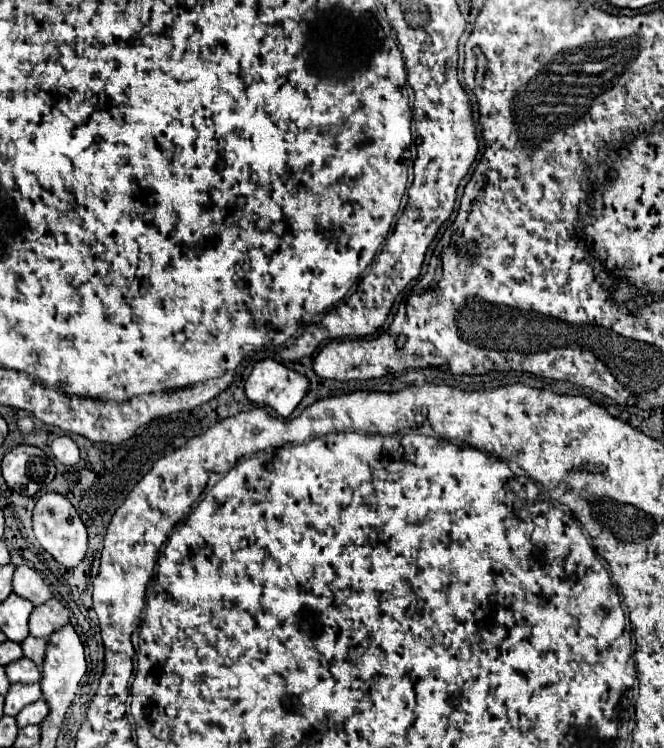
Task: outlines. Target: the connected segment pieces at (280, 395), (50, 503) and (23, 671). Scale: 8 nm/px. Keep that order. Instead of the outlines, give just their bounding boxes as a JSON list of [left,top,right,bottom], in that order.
[[245,358,309,418],[33,492,87,566],[5,658,41,684]]

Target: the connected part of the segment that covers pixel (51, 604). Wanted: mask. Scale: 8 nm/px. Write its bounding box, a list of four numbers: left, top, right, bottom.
[29,598,69,638]

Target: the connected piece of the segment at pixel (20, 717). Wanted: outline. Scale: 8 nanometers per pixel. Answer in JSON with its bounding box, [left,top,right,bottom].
[15,698,49,728]

